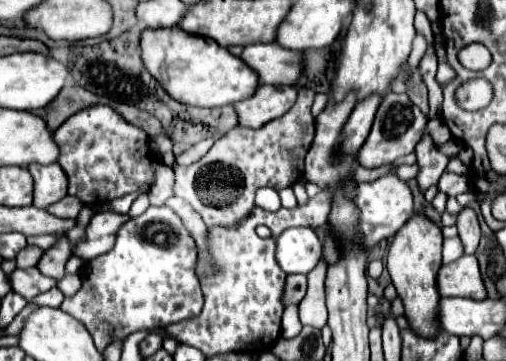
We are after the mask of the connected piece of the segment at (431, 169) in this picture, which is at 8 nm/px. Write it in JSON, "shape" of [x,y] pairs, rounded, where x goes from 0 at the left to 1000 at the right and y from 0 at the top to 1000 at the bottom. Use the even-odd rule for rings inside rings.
{"shape":[[[838,368],[838,380],[822,402],[822,435],[826,435],[826,457],[830,457],[830,479],[822,496],[826,496],[830,524],[842,529],[846,518],[866,507],[889,435],[881,435],[877,424],[870,424],[862,413],[862,402],[846,368]]]}

